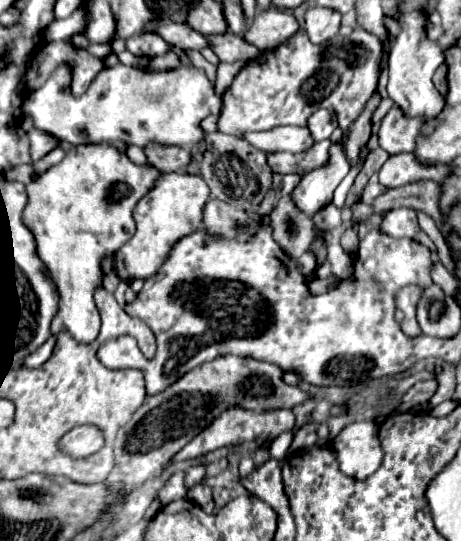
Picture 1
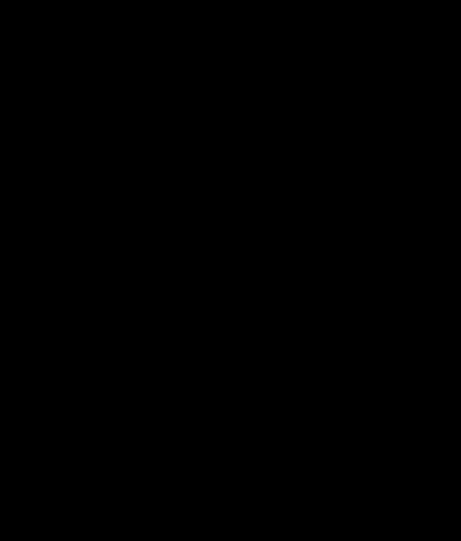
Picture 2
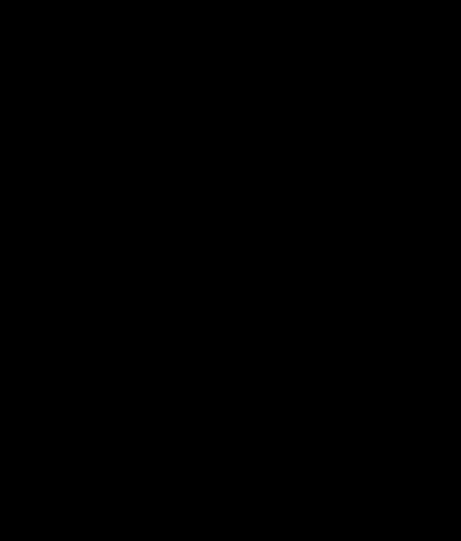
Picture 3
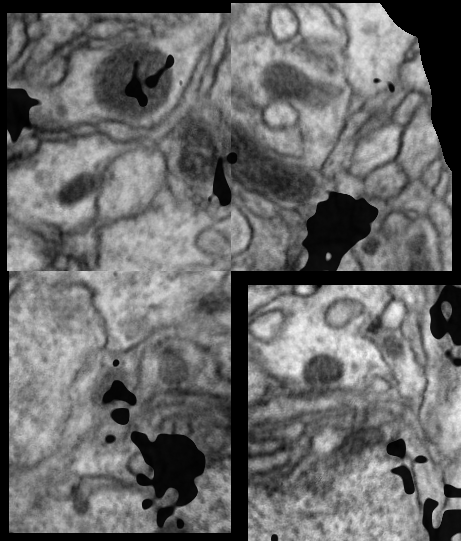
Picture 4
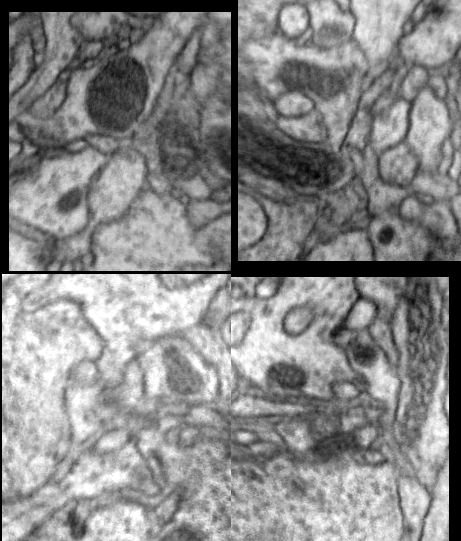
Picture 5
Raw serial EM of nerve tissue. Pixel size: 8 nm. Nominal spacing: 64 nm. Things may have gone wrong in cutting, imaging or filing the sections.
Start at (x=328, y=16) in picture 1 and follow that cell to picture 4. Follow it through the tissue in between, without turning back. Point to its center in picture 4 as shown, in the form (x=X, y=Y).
(x=284, y=24)

